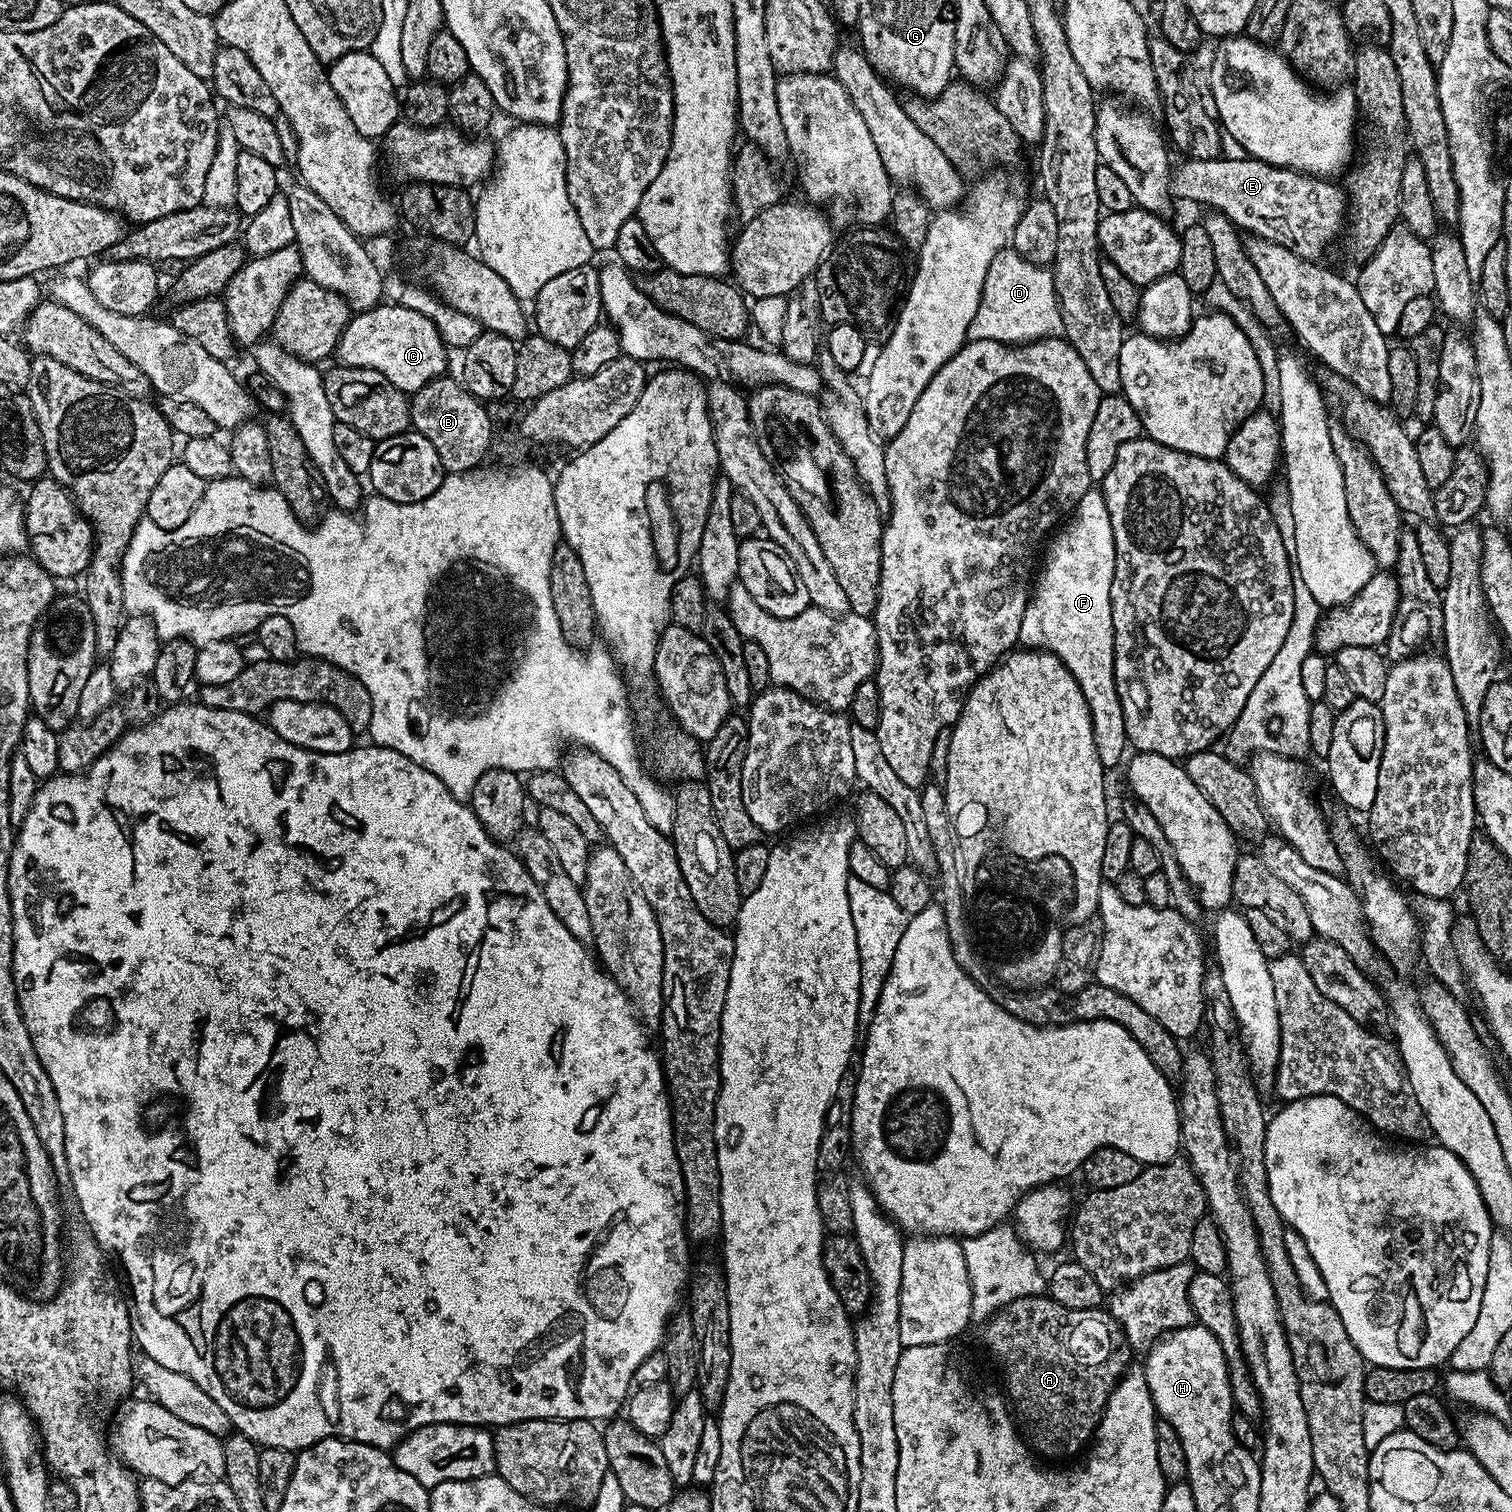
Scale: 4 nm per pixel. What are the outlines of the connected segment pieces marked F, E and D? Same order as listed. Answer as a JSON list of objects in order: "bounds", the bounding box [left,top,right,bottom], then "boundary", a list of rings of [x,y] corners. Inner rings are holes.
[{"bounds":[1019,486,1129,770],"boundary":[[[1093,486],[1088,489],[1086,494],[1082,494],[1082,498],[1076,504],[1072,518],[1073,520],[1064,529],[1061,527],[1051,537],[1051,540],[1053,539],[1052,545],[1048,548],[1048,557],[1044,560],[1044,569],[1041,572],[1039,569],[1038,579],[1031,589],[1028,605],[1022,614],[1019,643],[1028,650],[1054,653],[1064,663],[1066,670],[1070,670],[1070,674],[1076,679],[1082,694],[1086,698],[1088,709],[1092,715],[1094,746],[1098,750],[1100,765],[1106,770],[1112,770],[1112,767],[1120,759],[1122,759],[1121,761],[1125,759],[1124,748],[1129,747],[1129,742],[1126,734],[1124,711],[1120,705],[1116,679],[1114,678],[1110,586],[1114,582],[1116,547],[1114,546],[1114,534],[1110,526],[1110,514],[1106,510],[1103,491],[1099,487]]]},{"bounds":[1172,159,1346,261],"boundary":[[[1187,159],[1186,164],[1173,175],[1172,195],[1177,201],[1193,200],[1196,204],[1209,204],[1208,208],[1226,215],[1240,230],[1253,236],[1260,236],[1275,244],[1286,246],[1294,254],[1307,260],[1319,261],[1320,255],[1332,244],[1336,231],[1346,224],[1346,192],[1328,178],[1310,176],[1306,172],[1296,172],[1293,168],[1279,168],[1261,160],[1194,160]]]},{"bounds":[968,246,1064,346],"boundary":[[[1011,246],[997,252],[986,270],[978,314],[974,314],[974,322],[970,322],[968,327],[968,340],[993,340],[1015,346],[1056,338],[1063,331],[1064,323],[1051,271],[1023,260]]]}]

